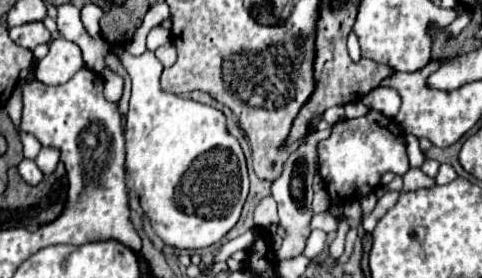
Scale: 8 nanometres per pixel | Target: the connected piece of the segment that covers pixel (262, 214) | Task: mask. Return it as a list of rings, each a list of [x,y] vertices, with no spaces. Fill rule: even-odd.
[[[265,197],[261,199],[261,203],[255,209],[255,225],[257,227],[267,227],[271,223],[277,223],[279,215],[277,215],[277,205],[273,197]]]

